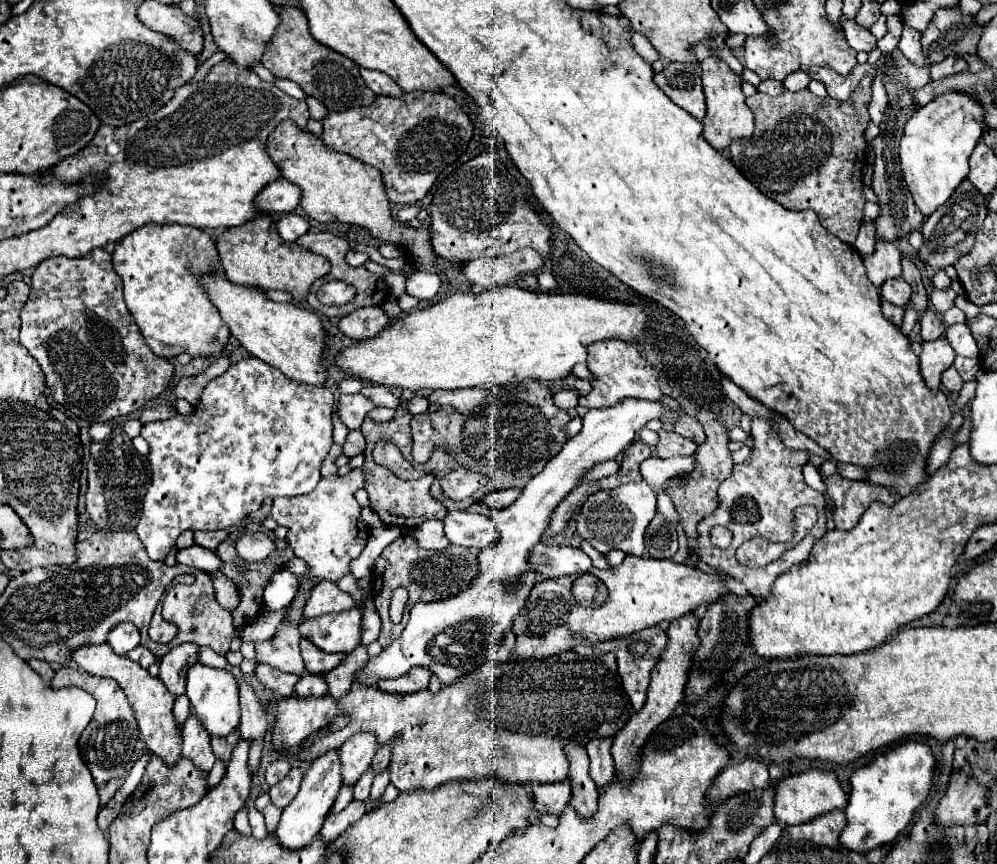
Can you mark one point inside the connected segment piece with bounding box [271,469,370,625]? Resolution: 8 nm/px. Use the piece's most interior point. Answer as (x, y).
(323, 527)

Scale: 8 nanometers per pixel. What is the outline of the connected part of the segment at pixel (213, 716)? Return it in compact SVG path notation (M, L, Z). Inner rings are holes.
M194 663L194 667L190 667L186 675L186 695L190 699L194 715L210 735L224 737L240 725L240 705L238 705L240 693L236 689L236 677L230 671Z

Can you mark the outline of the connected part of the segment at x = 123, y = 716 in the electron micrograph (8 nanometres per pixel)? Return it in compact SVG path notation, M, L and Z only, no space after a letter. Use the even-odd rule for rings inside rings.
M62 667L56 671L52 683L54 689L60 689L64 685L76 685L84 691L88 691L90 695L94 695L94 699L98 701L96 705L96 713L92 717L92 721L88 723L88 727L82 731L78 747L80 747L80 755L84 759L84 763L88 765L94 783L100 787L106 781L114 779L114 777L122 777L126 763L132 757L134 745L138 741L138 725L132 713L130 703L124 697L124 691L120 689L120 685L112 679L102 679L102 677L94 677L82 669L74 669L74 667Z

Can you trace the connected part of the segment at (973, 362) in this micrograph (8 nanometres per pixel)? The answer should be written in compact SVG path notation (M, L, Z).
M956 357L956 359L954 359L954 367L956 367L956 371L960 373L960 377L962 377L964 381L972 381L972 379L976 377L978 369L980 369L980 363L978 363L978 359Z

